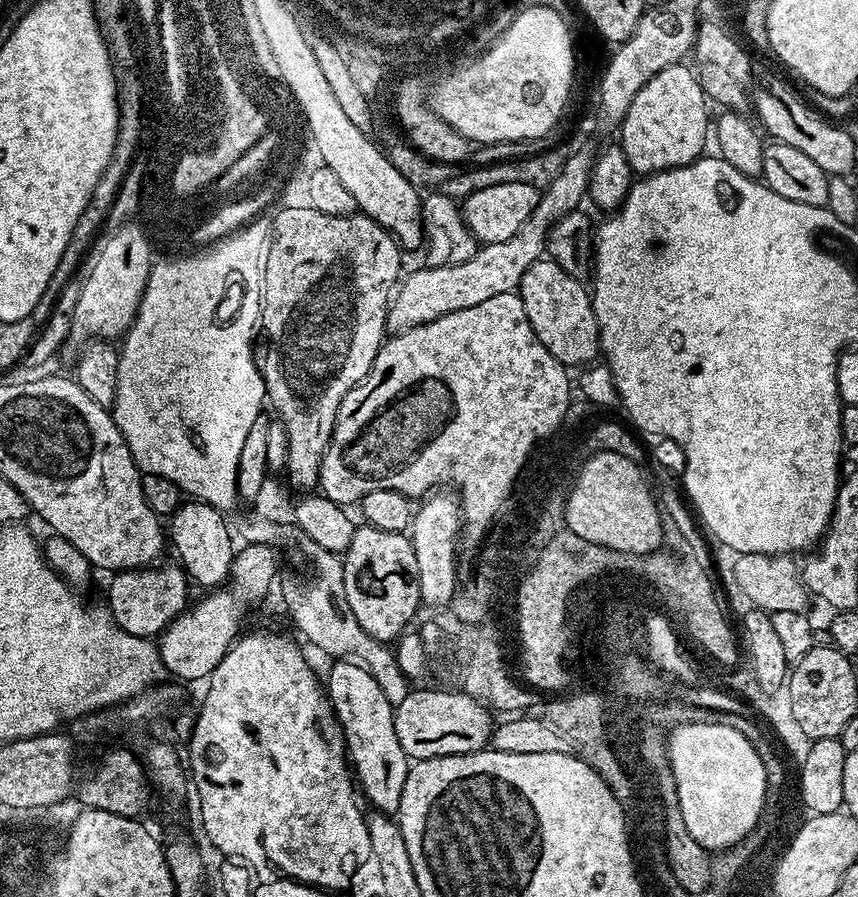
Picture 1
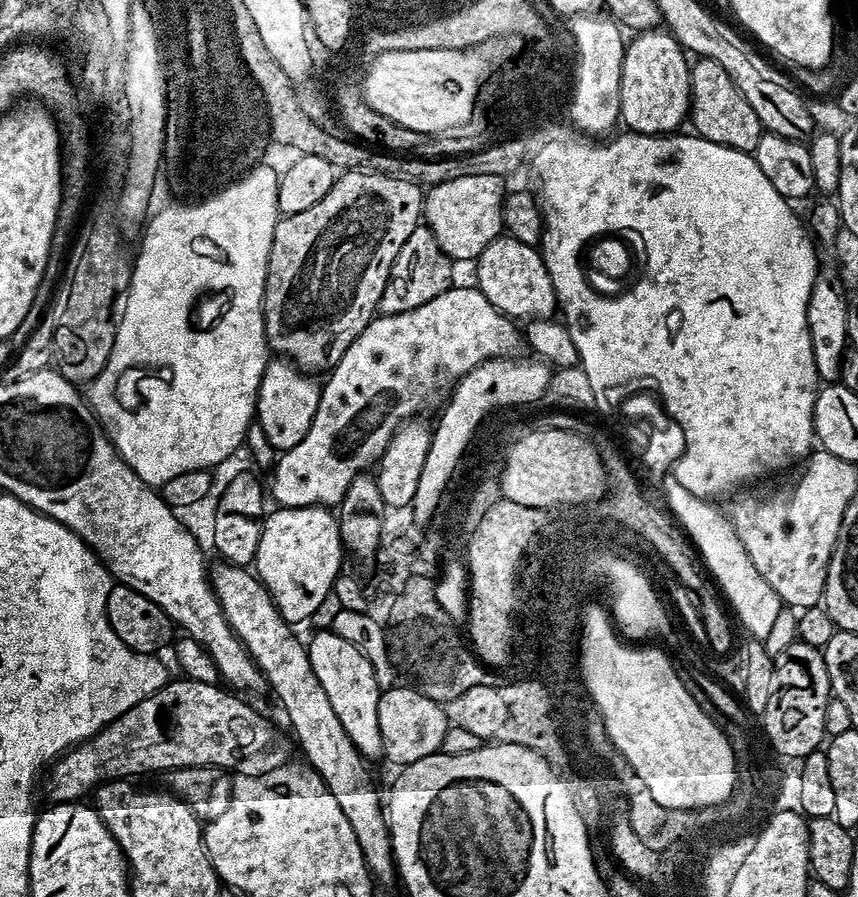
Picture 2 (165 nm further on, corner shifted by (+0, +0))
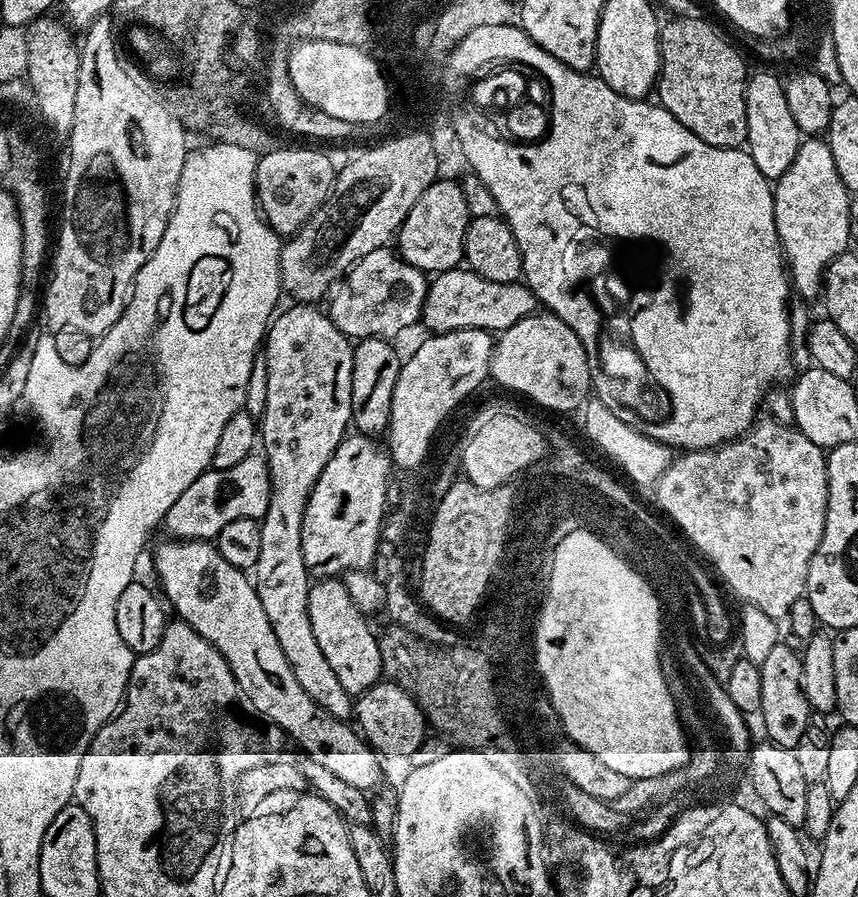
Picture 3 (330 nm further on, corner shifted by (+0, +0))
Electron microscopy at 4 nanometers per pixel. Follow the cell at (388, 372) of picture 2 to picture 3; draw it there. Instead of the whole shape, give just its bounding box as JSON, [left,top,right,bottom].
[163,454,272,541]

